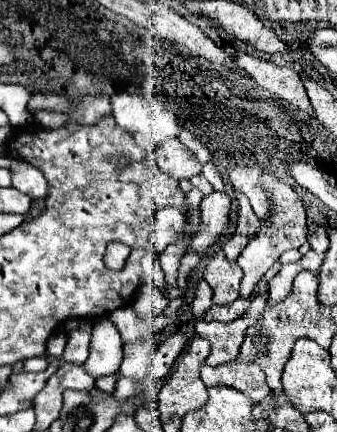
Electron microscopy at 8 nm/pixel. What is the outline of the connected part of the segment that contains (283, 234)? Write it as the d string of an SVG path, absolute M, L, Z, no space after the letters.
M263 172L261 174L261 184L263 184L263 188L267 192L269 202L271 202L271 214L265 220L261 220L257 232L253 234L253 238L249 240L249 244L241 250L241 254L237 258L237 264L243 270L243 280L241 280L241 290L239 290L239 296L241 298L249 298L251 296L251 292L259 284L261 276L279 260L279 256L285 250L301 248L307 242L307 232L305 232L305 224L307 224L305 222L305 206L303 206L301 196L289 184L281 182L279 178L275 178L269 172Z

